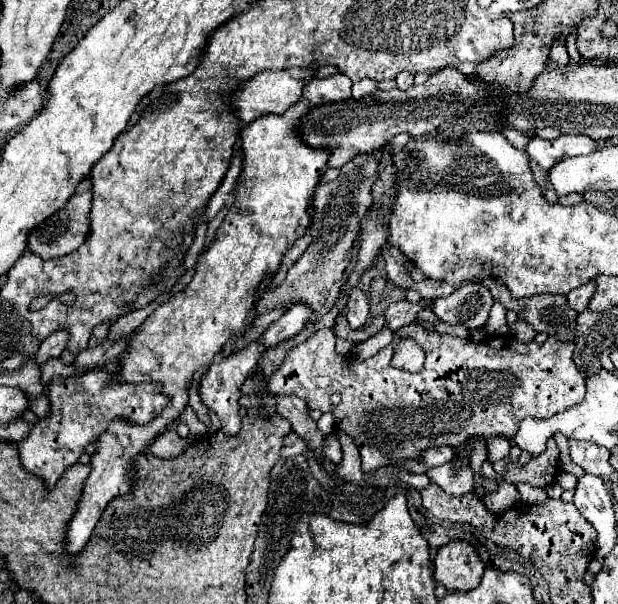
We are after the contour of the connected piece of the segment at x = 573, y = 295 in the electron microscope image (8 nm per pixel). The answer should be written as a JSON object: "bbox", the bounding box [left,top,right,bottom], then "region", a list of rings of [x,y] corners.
{"bbox":[568,283,594,313],"region":[[[586,283],[586,285],[580,285],[576,289],[572,289],[568,293],[568,307],[572,307],[576,313],[582,313],[586,307],[588,307],[588,301],[594,293],[594,283]]]}

